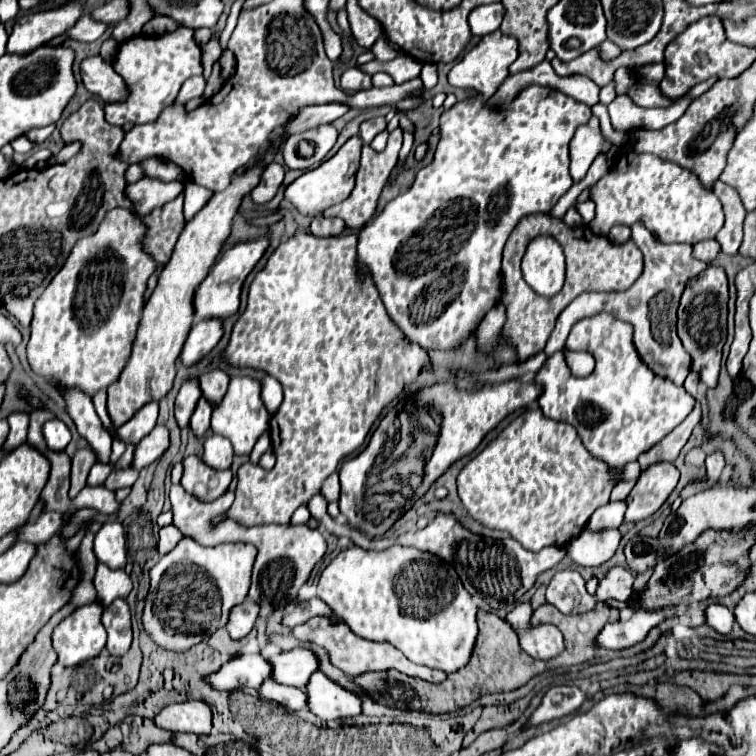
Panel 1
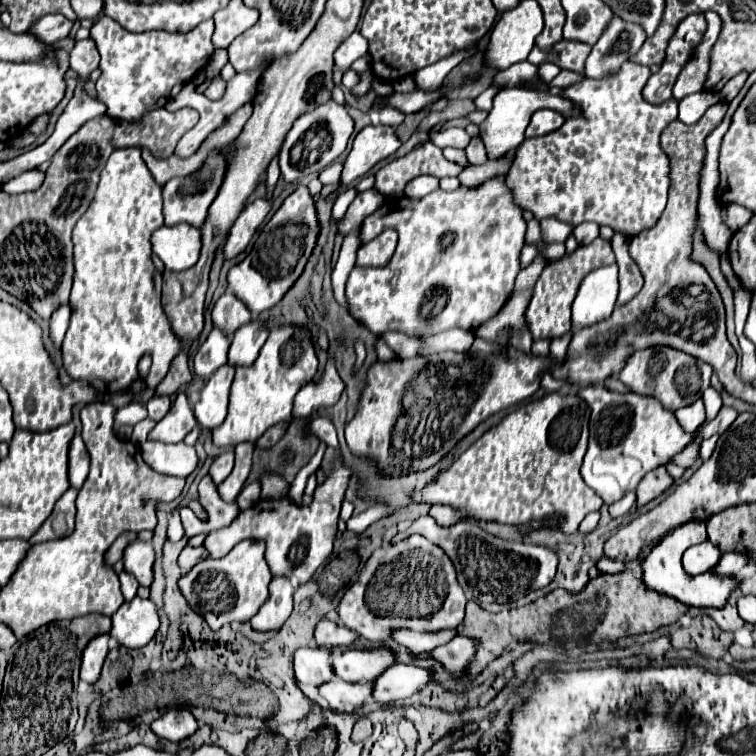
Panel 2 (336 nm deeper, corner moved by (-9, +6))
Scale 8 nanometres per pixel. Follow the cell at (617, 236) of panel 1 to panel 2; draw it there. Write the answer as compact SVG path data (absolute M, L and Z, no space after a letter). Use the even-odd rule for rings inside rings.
M728 205L728 207L722 207L722 219L730 227L730 231L738 231L752 219L752 211L740 205Z

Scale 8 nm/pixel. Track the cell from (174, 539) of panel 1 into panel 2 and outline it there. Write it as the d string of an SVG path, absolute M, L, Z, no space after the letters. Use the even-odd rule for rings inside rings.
M184 547L184 551L180 553L178 565L184 573L188 573L188 569L192 569L192 565L198 565L200 561L204 561L208 557L208 551L204 547Z

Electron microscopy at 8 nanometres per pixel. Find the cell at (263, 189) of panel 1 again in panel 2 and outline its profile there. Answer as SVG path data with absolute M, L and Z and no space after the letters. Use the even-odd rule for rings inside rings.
M256 199L250 205L246 205L246 209L240 213L240 217L230 227L228 239L222 247L224 259L234 259L248 247L252 235L256 233L258 225L264 221L268 211L270 211L270 203L266 199Z

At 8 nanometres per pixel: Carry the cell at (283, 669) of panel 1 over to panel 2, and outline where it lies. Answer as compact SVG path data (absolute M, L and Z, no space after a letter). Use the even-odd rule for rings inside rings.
M382 645L374 649L348 649L334 659L334 673L336 677L348 683L368 683L376 681L384 669L396 663L396 653Z

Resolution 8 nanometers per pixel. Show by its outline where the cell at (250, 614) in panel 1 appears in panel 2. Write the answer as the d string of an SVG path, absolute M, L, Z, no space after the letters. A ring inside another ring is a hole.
M274 577L270 583L268 601L260 607L260 611L250 619L256 631L276 631L284 625L284 621L292 613L292 595L294 589L288 577Z

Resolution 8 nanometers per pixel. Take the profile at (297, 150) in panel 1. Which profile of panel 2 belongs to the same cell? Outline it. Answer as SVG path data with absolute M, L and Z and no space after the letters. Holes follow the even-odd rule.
M334 99L318 105L316 109L304 113L304 117L296 119L296 125L288 131L284 145L280 149L280 171L286 181L296 181L300 177L318 175L326 165L336 161L340 153L346 149L348 137L354 129L350 115L344 105L338 105Z

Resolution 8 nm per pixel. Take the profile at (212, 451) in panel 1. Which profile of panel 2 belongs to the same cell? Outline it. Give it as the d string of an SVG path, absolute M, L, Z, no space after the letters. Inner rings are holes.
M228 451L228 453L222 453L220 457L216 457L212 461L212 467L210 467L210 477L214 479L216 485L220 485L220 481L224 481L228 477L228 473L232 473L232 467L234 467L234 453Z

